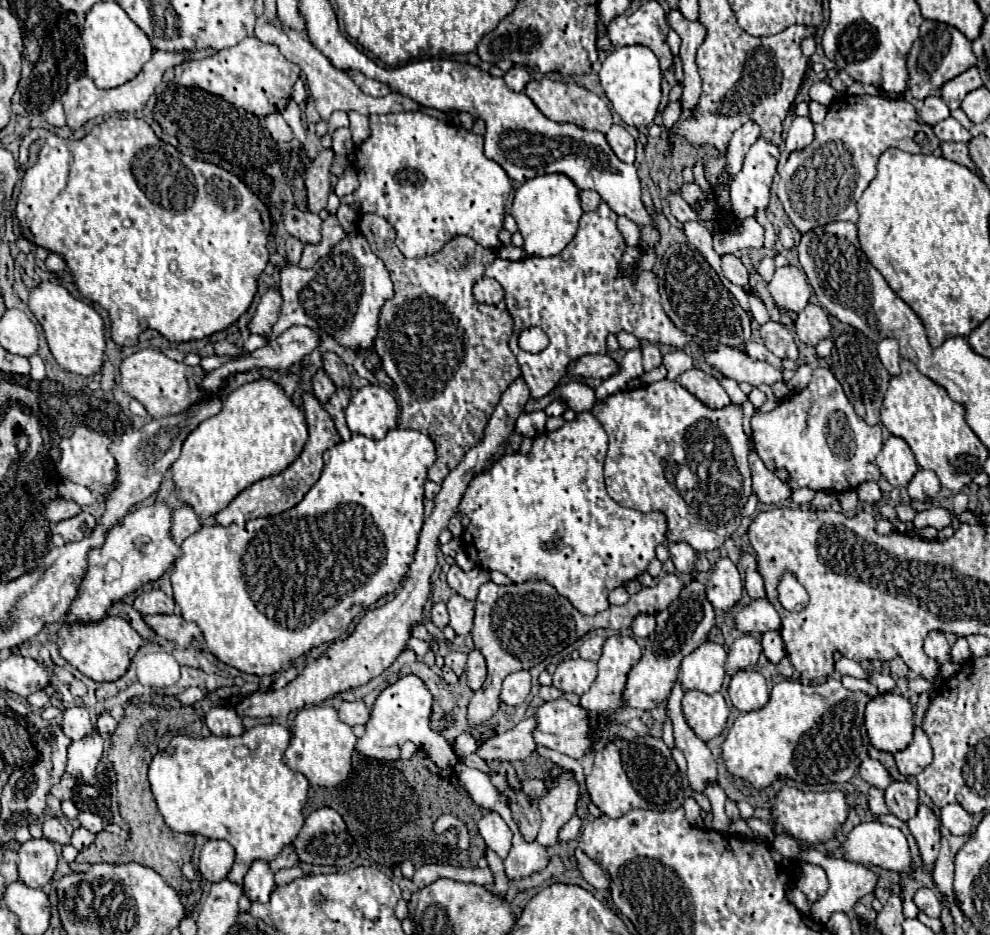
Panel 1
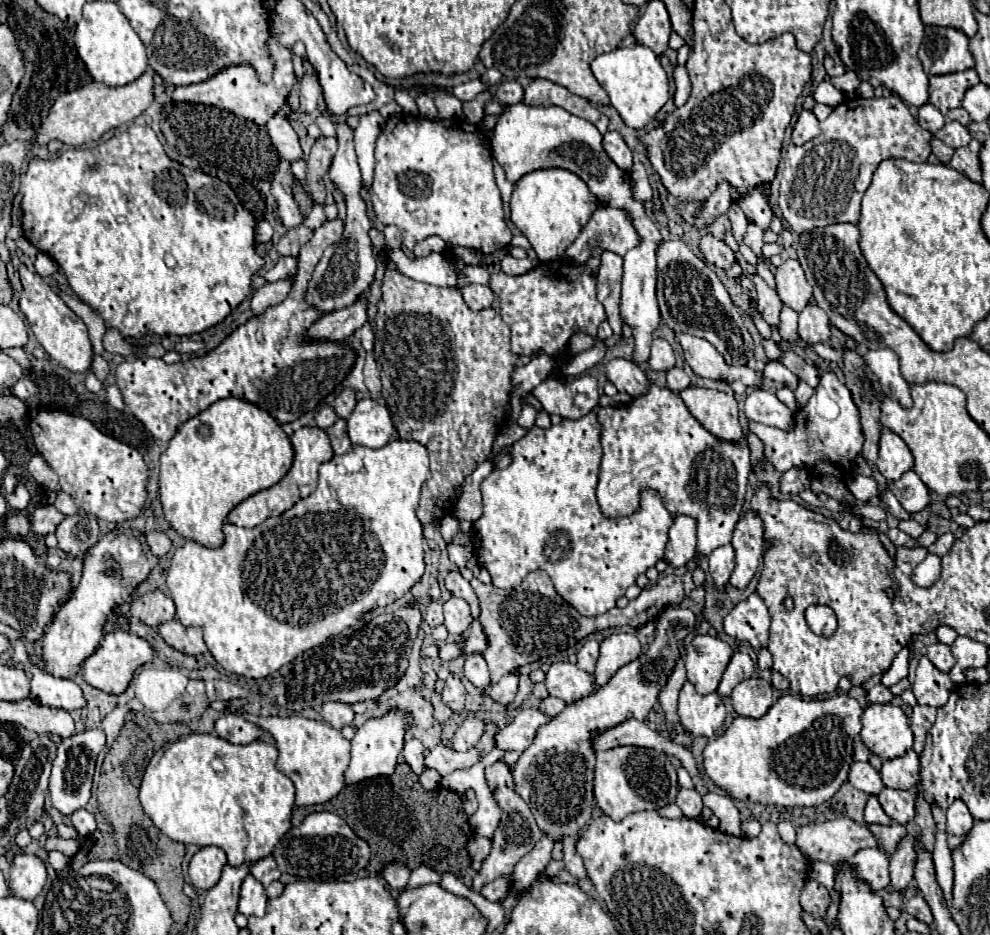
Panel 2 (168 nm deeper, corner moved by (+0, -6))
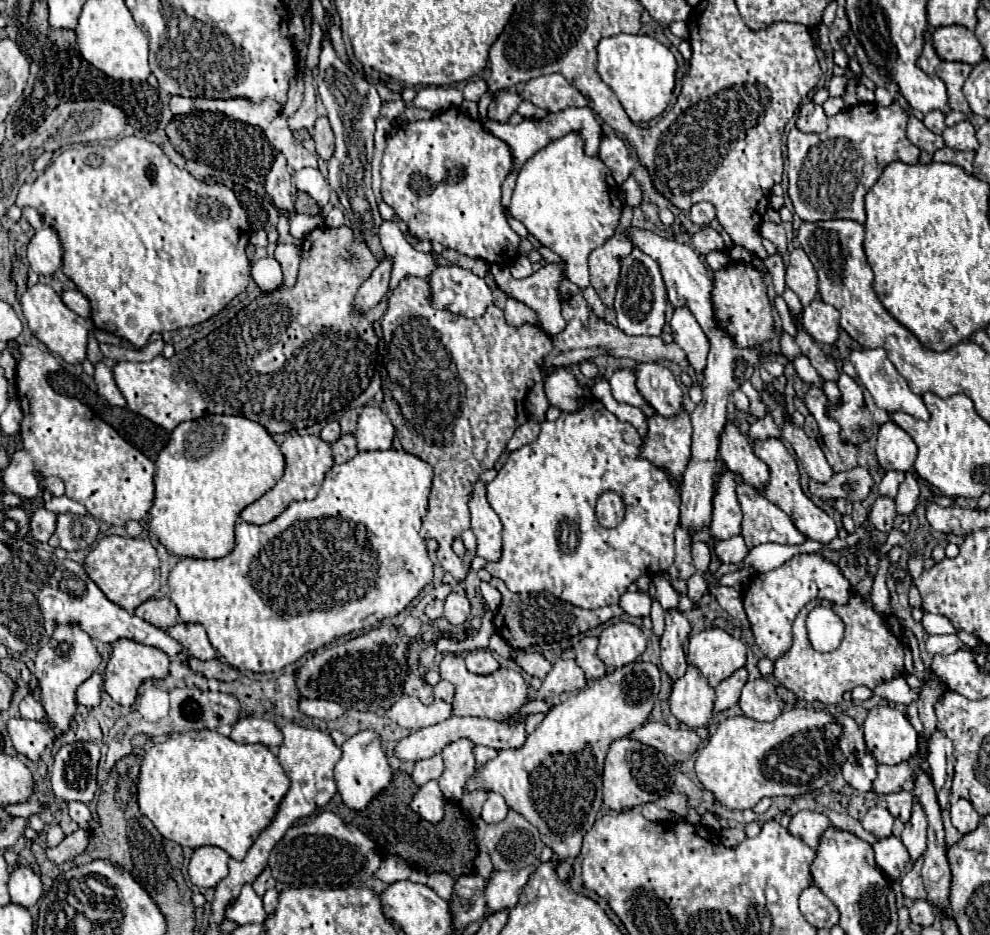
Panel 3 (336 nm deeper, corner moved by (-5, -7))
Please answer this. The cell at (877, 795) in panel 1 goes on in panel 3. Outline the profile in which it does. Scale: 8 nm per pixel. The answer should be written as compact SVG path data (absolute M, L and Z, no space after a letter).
M877 804L865 814L863 828L867 832L871 832L875 838L887 838L887 836L891 836L893 822L895 822L895 818L889 814L889 810L883 804Z

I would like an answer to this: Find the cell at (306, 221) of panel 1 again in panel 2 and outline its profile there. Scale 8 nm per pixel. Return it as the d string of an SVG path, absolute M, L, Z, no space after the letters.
M272 183L272 195L278 201L278 215L280 215L280 219L282 219L282 223L284 223L286 229L294 229L294 227L298 227L298 225L304 223L304 217L302 217L300 209L298 209L296 201L292 199L292 195L288 195L282 189L282 185Z

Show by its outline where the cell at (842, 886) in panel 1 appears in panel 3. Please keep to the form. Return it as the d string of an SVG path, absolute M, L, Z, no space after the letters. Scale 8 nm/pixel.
M891 834L883 840L877 840L873 844L875 850L875 860L877 866L891 878L895 880L899 876L899 872L905 868L905 864L909 862L909 852L907 848L901 844L901 838L897 834Z

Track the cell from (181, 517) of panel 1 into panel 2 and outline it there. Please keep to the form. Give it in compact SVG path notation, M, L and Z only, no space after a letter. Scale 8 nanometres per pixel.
M152 531L152 533L148 533L148 535L146 535L146 543L150 545L150 549L152 549L158 557L166 555L166 553L172 549L172 539L170 539L164 531Z

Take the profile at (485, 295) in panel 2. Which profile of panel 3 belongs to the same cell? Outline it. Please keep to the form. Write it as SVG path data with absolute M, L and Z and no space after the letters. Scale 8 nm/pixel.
M455 264L437 266L429 274L429 290L433 308L449 310L465 318L479 318L493 304L491 288L485 280Z

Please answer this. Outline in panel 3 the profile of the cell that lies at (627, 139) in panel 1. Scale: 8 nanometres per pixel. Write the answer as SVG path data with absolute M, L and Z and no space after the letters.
M615 134L603 138L603 142L599 146L599 158L611 170L617 184L623 184L631 176L633 166L635 166L635 160L633 160L627 144Z

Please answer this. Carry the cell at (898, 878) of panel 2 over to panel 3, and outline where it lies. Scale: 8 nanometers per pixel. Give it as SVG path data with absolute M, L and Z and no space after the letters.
M919 802L913 804L911 820L905 824L905 828L899 836L901 836L903 844L907 846L911 860L917 860L925 852L925 848L927 848L927 820L925 820L925 810Z

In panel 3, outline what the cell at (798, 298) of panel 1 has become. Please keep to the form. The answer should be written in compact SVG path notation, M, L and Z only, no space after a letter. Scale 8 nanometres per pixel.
M793 248L789 254L785 284L799 296L801 304L807 306L817 294L817 272L803 248Z

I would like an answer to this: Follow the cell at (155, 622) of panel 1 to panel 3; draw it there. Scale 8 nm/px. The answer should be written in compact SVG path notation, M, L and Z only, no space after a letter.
M179 622L173 628L169 628L167 632L169 632L169 636L173 636L177 642L183 644L183 648L187 650L189 656L195 656L199 660L213 660L213 658L217 658L217 652L209 644L207 632L205 632L205 628L201 624Z

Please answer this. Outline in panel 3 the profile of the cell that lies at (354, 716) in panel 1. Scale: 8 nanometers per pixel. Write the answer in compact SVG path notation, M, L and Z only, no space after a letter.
M299 698L299 710L305 716L317 718L317 720L337 720L343 714L343 708L337 702L309 700L309 698Z

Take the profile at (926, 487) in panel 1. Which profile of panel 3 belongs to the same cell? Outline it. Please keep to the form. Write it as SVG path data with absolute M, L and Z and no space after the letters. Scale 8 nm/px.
M905 474L905 482L899 486L899 494L897 494L897 500L895 500L897 514L909 516L909 514L915 510L917 500L919 500L919 486L917 486L917 480L915 480L915 476Z

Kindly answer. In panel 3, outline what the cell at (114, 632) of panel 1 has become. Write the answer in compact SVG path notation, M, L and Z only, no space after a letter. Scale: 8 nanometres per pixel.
M117 640L113 644L113 654L111 660L107 664L105 670L105 692L121 706L129 708L135 704L137 698L137 690L145 680L165 680L169 674L169 656L165 652L161 652L159 648L153 646L145 646L145 644L137 644L133 640Z

